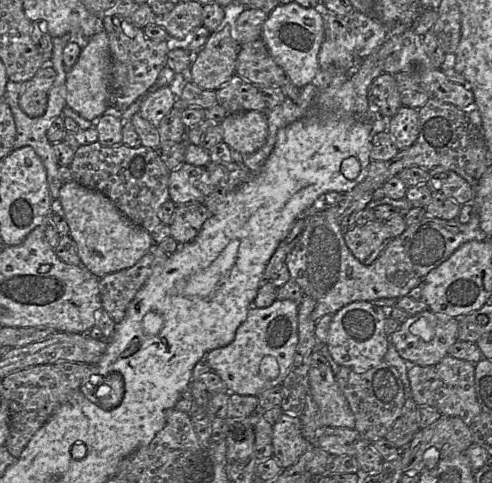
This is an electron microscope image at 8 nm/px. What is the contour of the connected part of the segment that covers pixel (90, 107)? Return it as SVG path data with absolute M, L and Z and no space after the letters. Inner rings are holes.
M102 31L89 39L74 66L66 76L66 106L86 120L97 122L111 107L111 55L107 33Z

